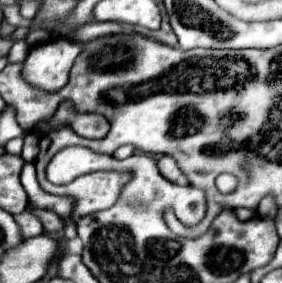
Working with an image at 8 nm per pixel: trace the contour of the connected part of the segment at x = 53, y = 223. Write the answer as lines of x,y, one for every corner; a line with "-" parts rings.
28,206
28,212
42,222
44,230
64,230
64,222
60,222
60,218
56,218
56,214
52,214
50,210
32,210

